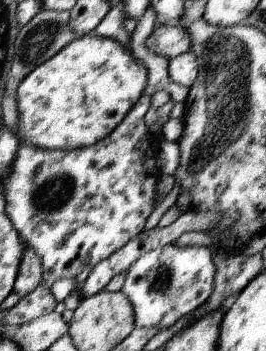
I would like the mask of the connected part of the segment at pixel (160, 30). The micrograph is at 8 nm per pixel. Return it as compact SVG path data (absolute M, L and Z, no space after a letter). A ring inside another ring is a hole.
M160 25L147 37L145 45L158 57L174 58L189 52L194 47L194 38L189 29L183 29L183 25Z

